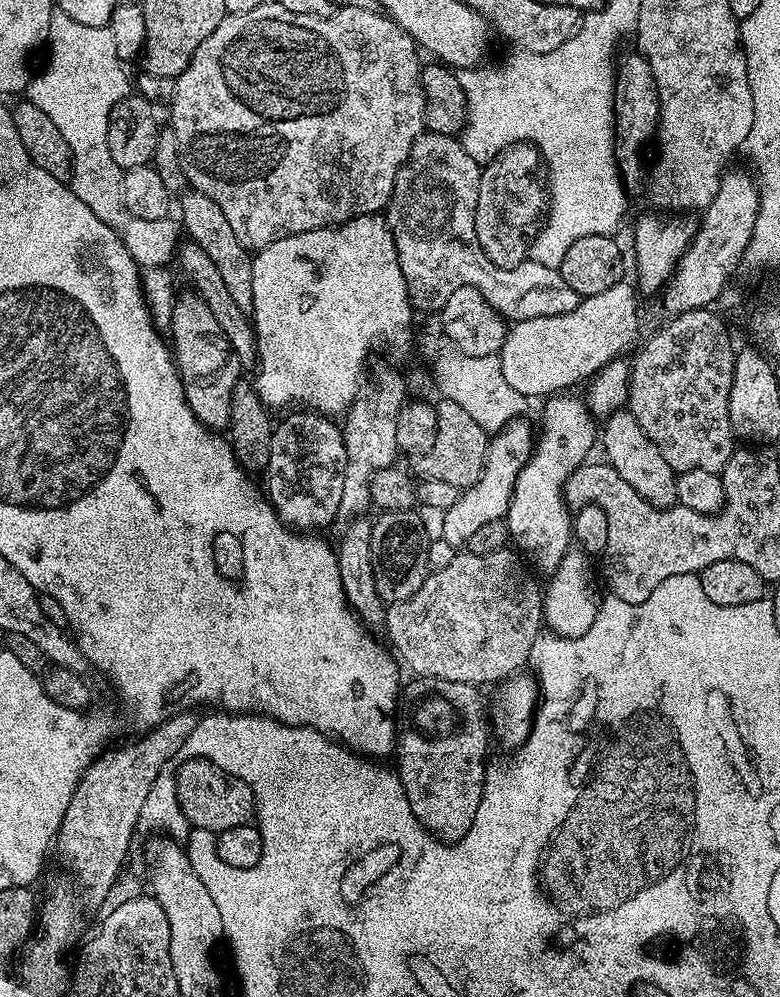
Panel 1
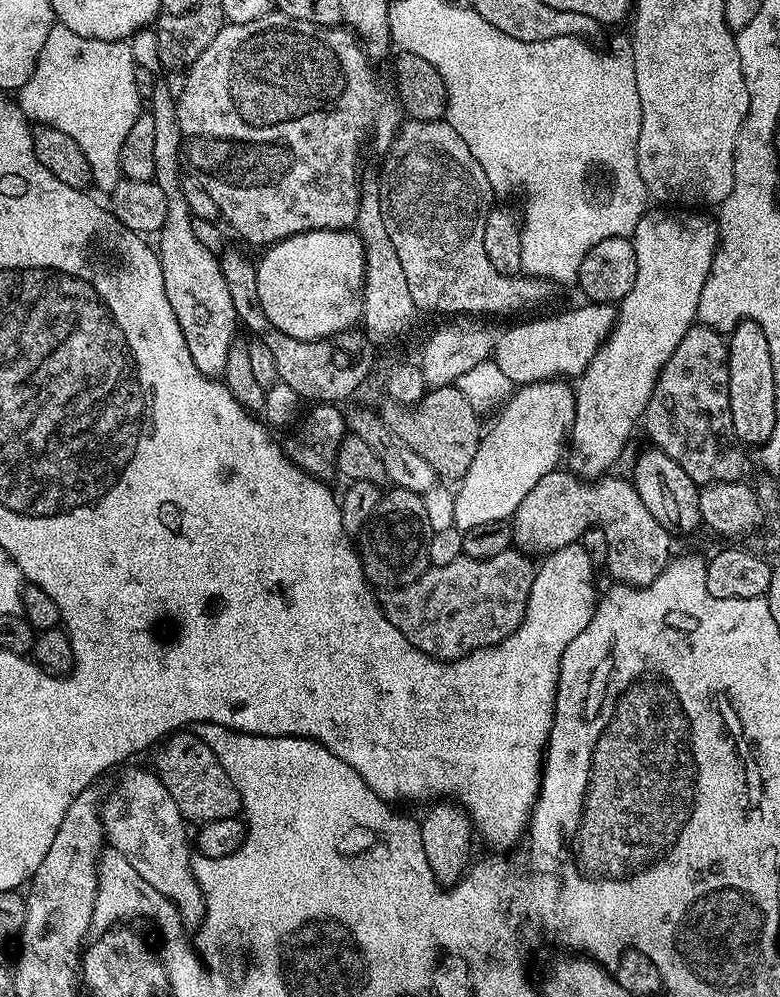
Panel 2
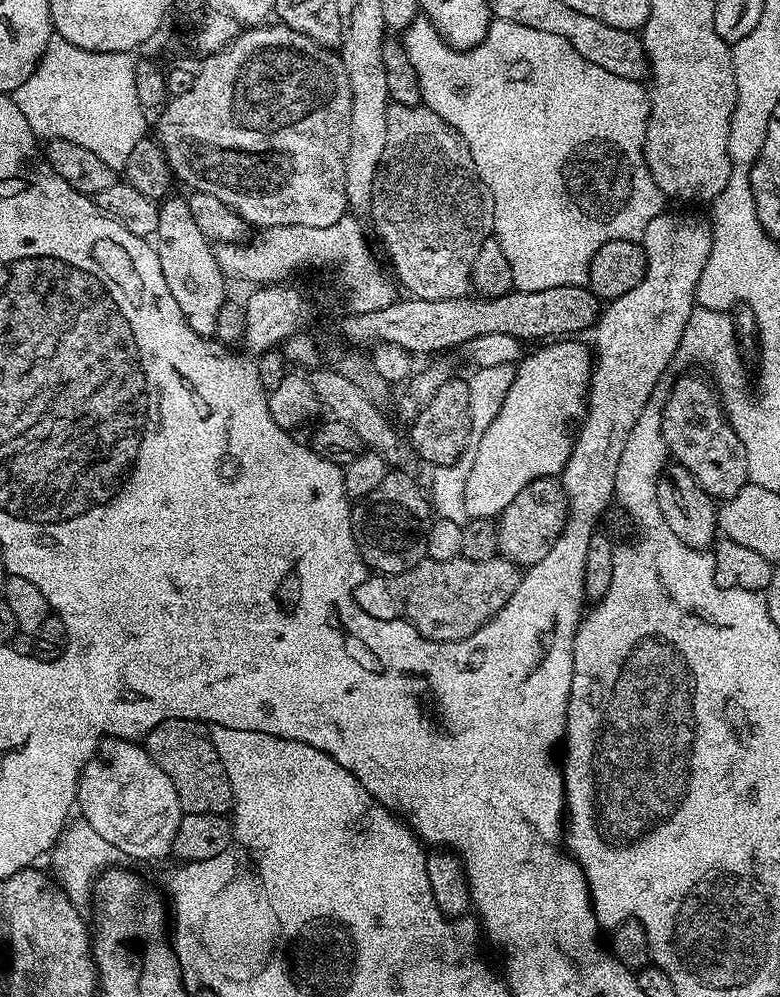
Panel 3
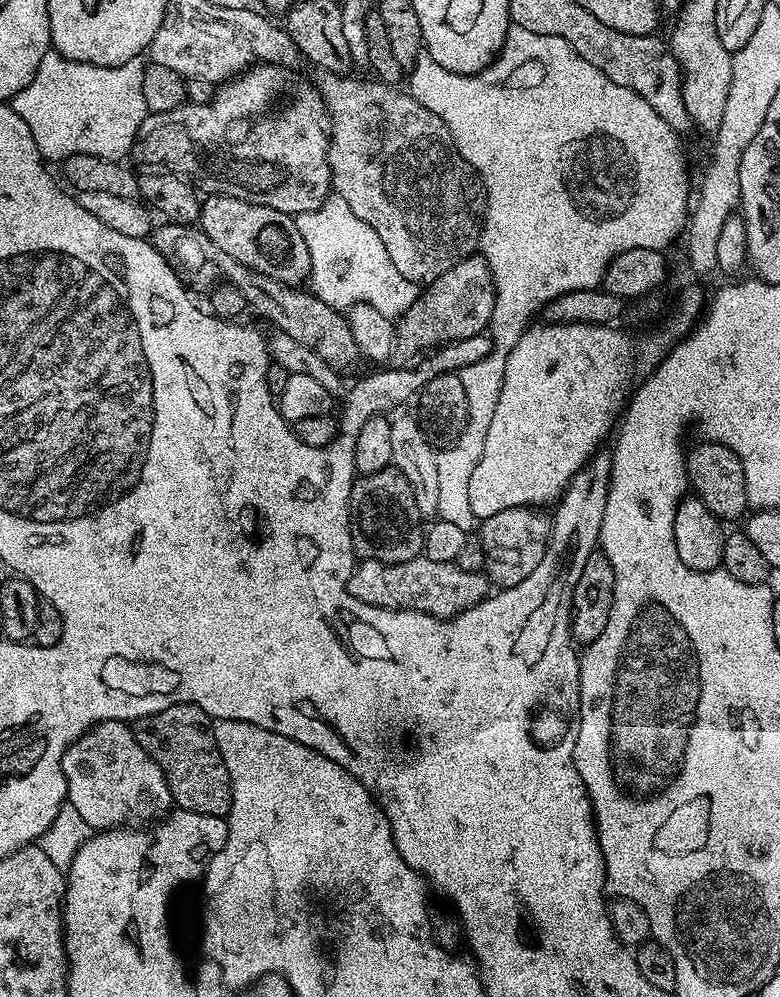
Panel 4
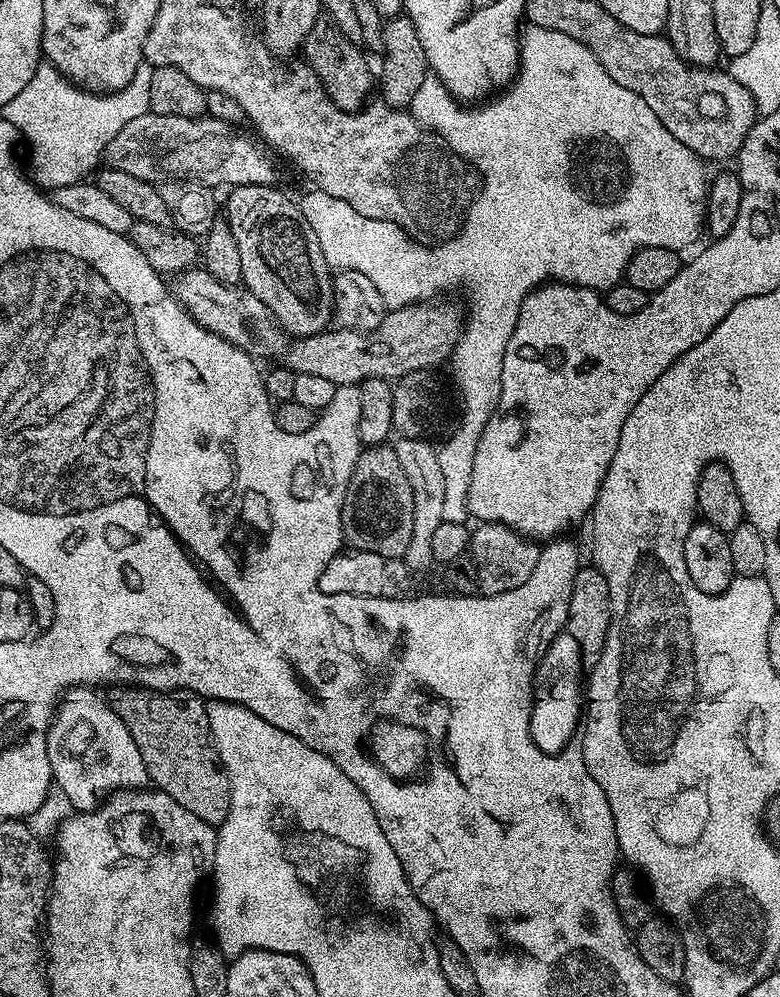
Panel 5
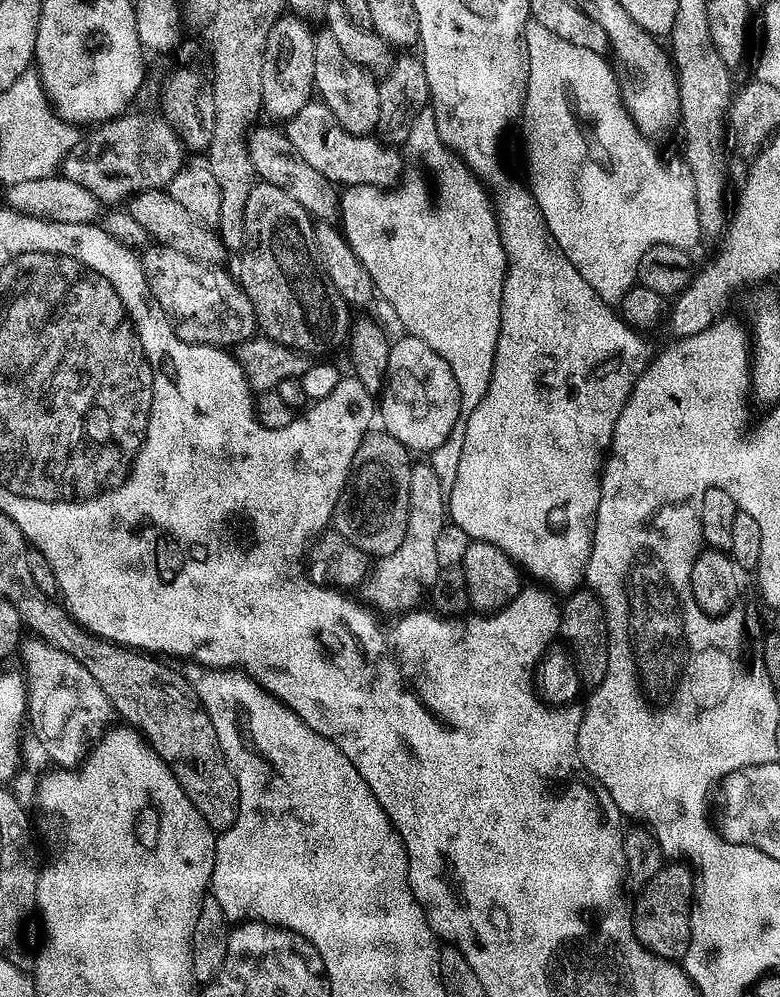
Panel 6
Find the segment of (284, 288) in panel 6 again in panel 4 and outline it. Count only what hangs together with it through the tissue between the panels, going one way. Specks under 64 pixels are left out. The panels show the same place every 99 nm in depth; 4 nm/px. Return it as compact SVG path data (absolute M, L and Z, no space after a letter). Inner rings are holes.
M212 194L207 199L200 206L198 227L212 239L214 246L218 246L218 250L226 250L226 254L230 254L230 258L242 262L242 266L250 266L250 270L254 270L258 274L266 274L270 278L282 281L283 284L300 286L309 279L312 271L310 254L293 217L265 204L251 204L233 196Z

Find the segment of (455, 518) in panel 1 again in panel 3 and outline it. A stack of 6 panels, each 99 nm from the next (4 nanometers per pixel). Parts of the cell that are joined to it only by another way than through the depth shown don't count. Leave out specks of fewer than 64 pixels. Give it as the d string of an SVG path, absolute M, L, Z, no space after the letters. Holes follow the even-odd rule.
M557 338L551 342L541 343L532 353L525 355L523 359L516 364L516 377L510 386L510 391L506 394L506 402L502 402L502 410L498 410L498 418L494 418L494 422L490 422L490 426L486 426L486 430L475 441L474 444L474 466L470 466L470 478L466 478L466 510L469 517L473 516L490 516L499 517L501 512L506 510L506 506L510 506L510 502L514 502L514 498L524 487L530 482L534 482L543 476L553 478L559 477L563 472L566 462L570 458L570 450L572 449L572 441L574 439L574 426L579 426L584 421L584 409L588 399L588 383L592 377L592 366L594 363L594 352L591 347L588 348L583 344L580 338Z

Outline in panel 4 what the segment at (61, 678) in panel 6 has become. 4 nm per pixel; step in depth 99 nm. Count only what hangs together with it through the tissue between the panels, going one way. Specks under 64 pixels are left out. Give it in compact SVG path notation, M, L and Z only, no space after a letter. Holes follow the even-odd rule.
M123 720L93 724L64 751L60 765L66 778L66 800L82 814L89 829L140 826L136 824L144 824L147 820L156 822L169 811L168 807L173 807L170 786L158 762L142 750L138 738Z

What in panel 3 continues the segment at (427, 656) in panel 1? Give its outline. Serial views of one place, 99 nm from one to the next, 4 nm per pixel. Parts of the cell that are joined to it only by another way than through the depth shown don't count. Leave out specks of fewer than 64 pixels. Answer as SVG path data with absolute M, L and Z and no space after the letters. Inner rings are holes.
M499 554L486 562L474 562L461 555L449 561L425 558L410 570L393 576L369 574L358 585L354 595L358 606L366 610L370 618L404 620L407 624L414 625L423 636L431 640L461 640L477 632L487 620L494 618L494 614L498 614L498 610L502 610L502 606L506 606L506 602L510 602L510 594L518 590L521 575L521 569L517 565Z

